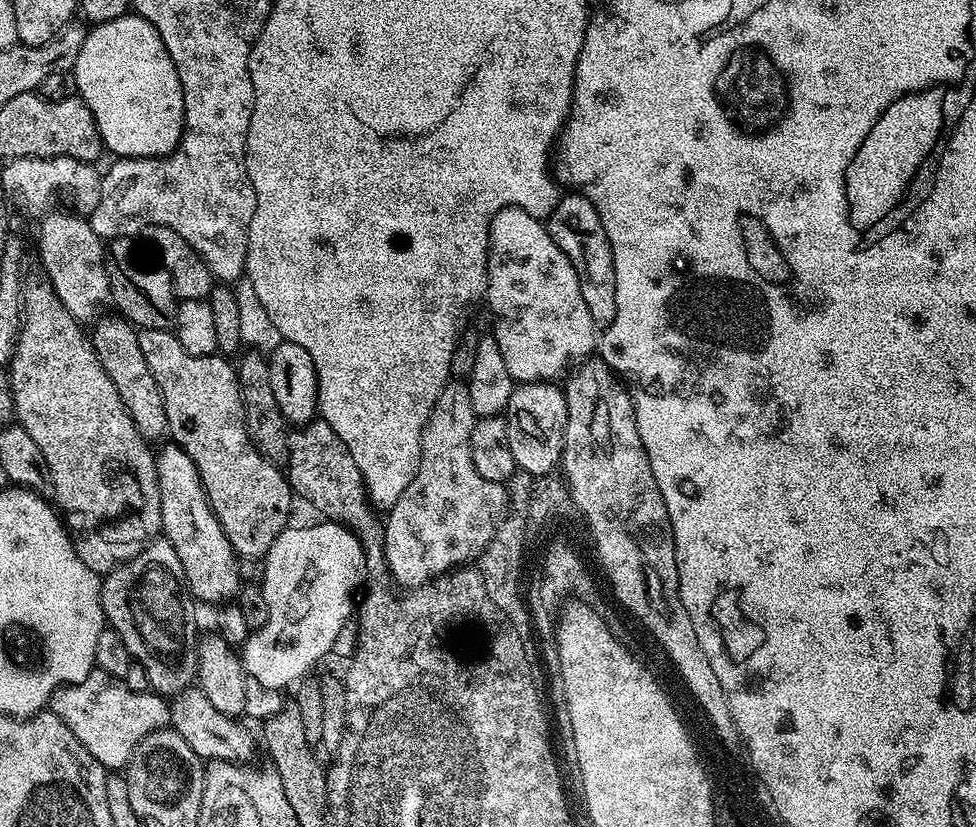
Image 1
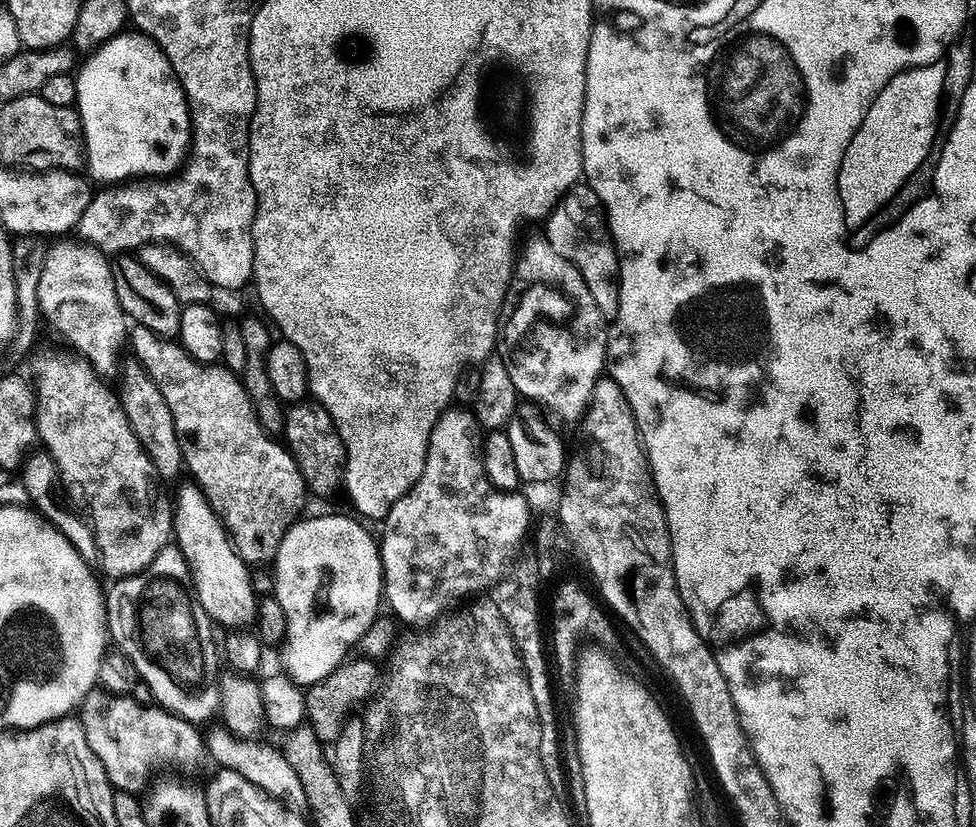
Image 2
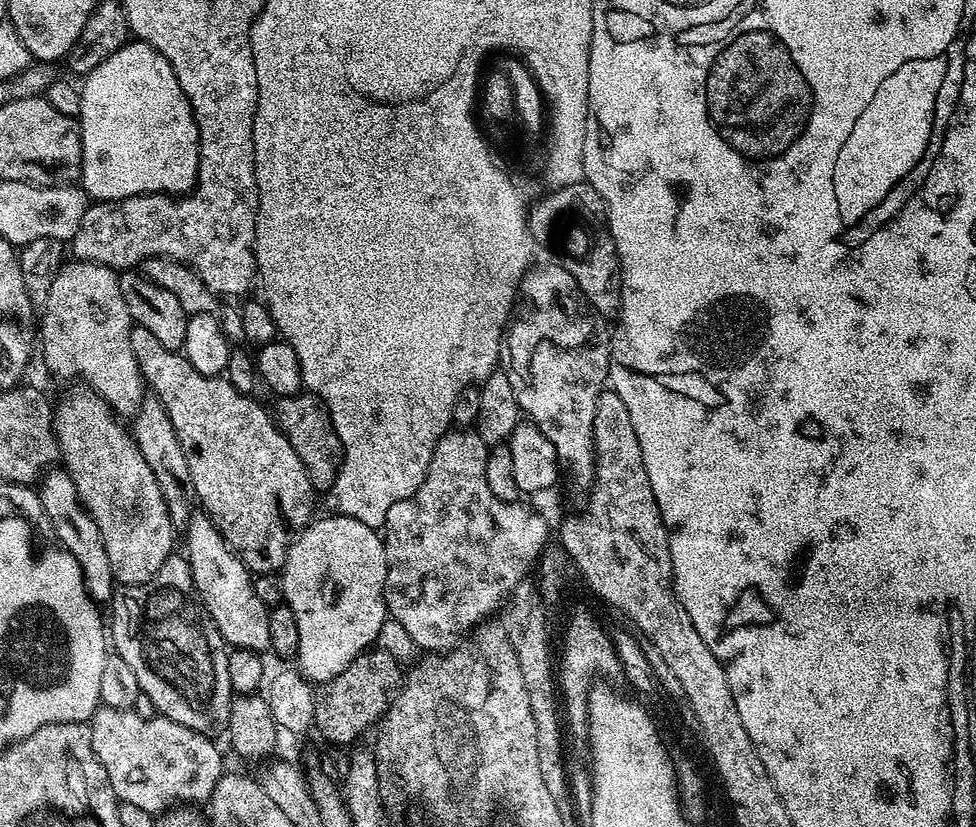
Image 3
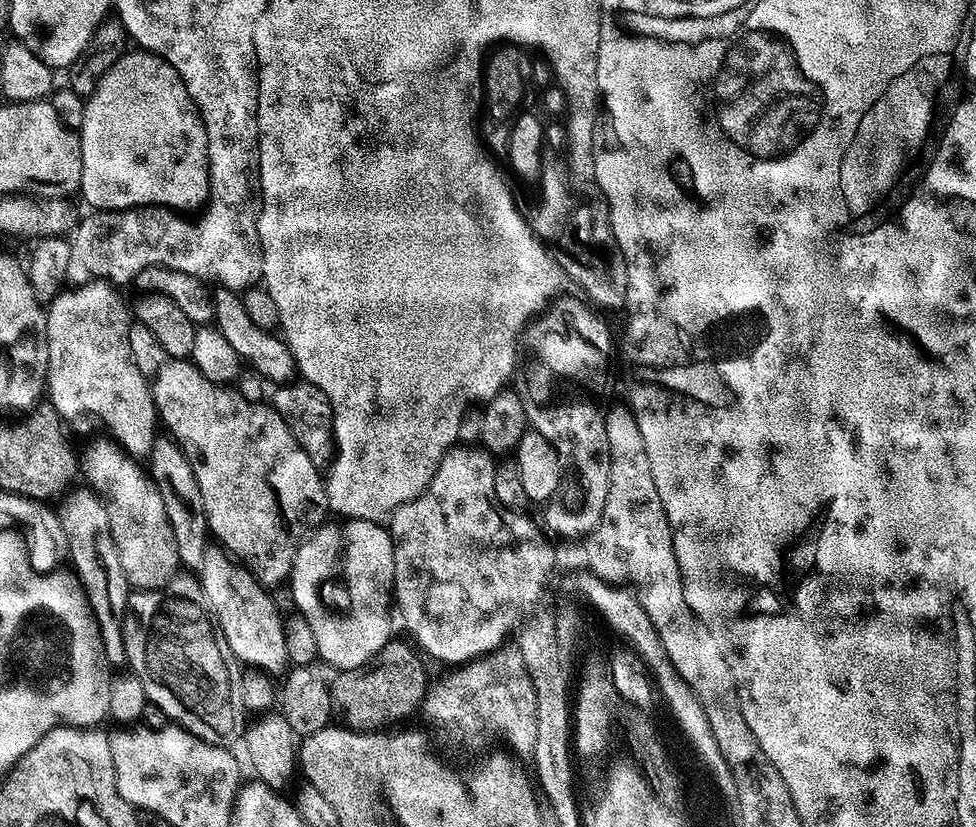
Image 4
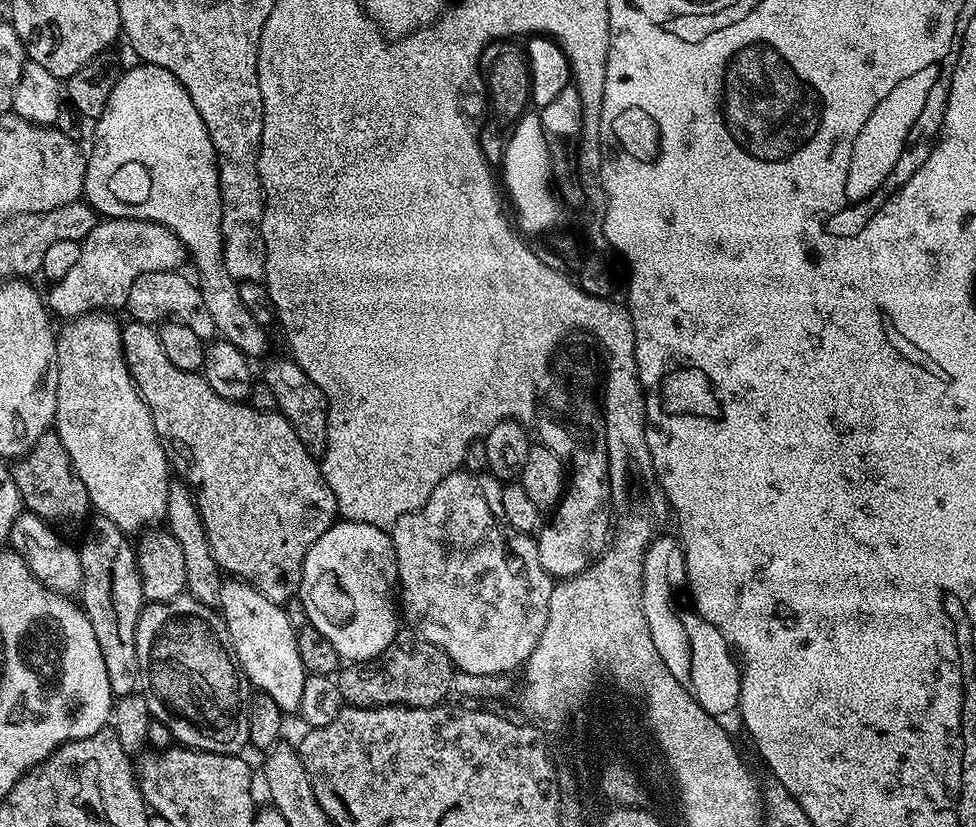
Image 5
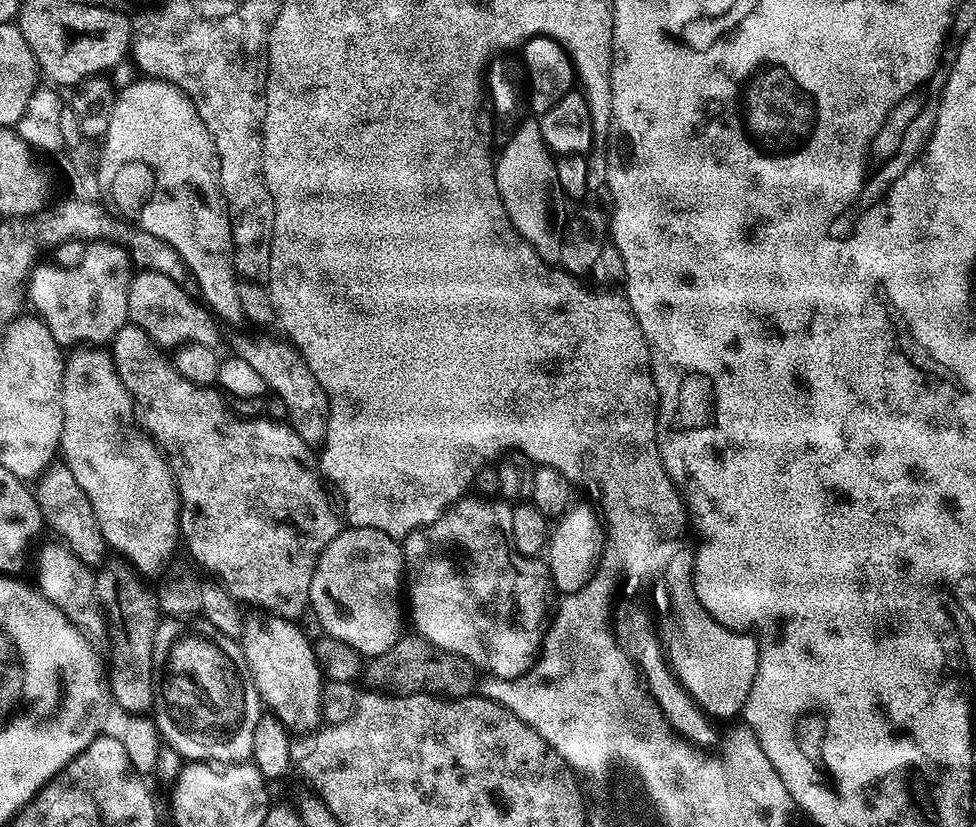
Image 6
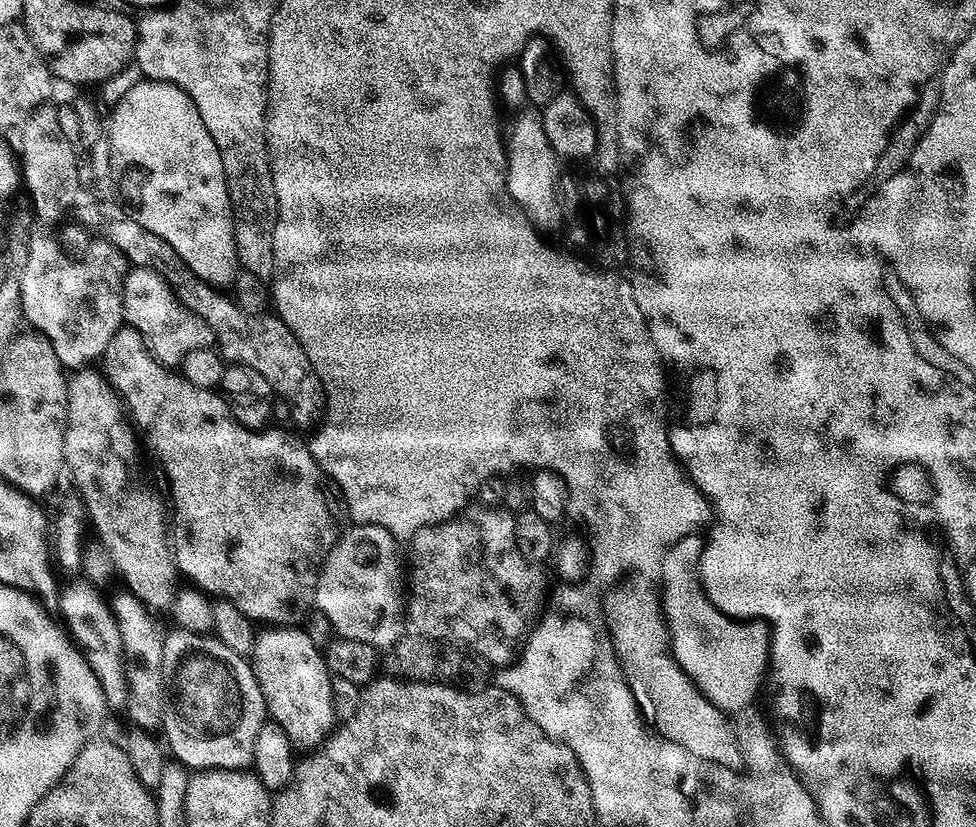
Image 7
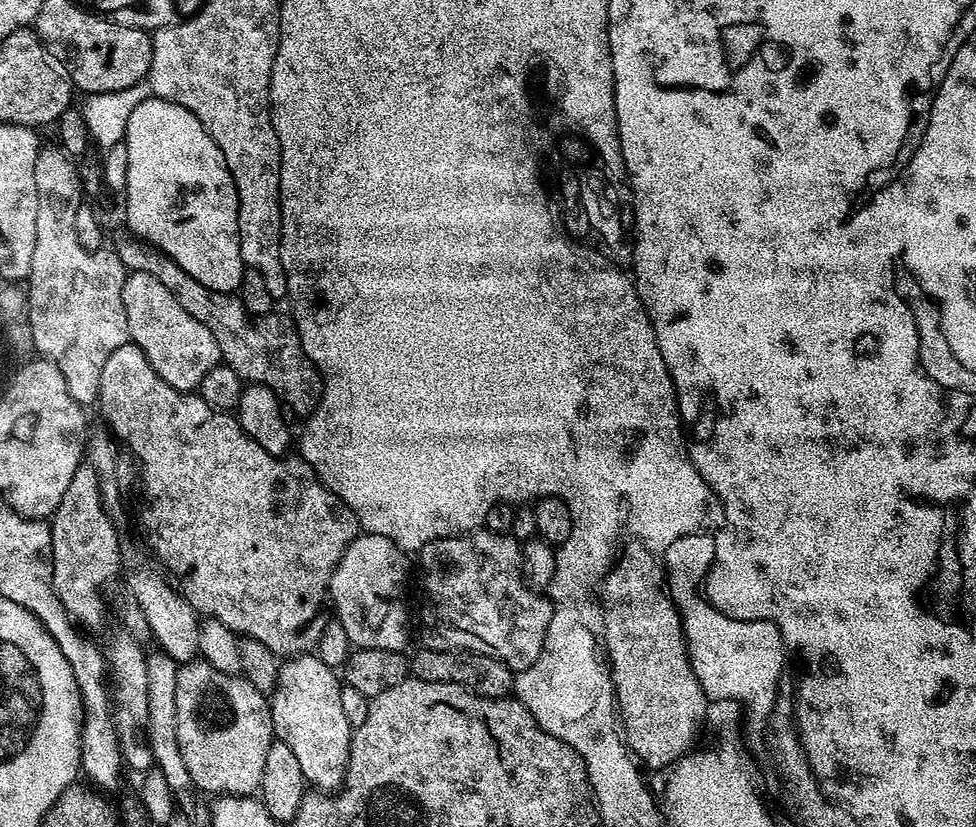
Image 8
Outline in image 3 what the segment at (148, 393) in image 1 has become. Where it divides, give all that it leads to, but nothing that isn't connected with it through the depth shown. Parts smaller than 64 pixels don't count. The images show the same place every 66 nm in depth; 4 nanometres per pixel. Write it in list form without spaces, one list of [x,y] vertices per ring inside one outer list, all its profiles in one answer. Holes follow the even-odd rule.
[[[148,394],[141,400],[140,407],[136,409],[131,420],[130,435],[135,440],[142,458],[146,458],[146,466],[150,466],[150,470],[162,490],[162,498],[166,502],[166,510],[172,519],[173,529],[183,529],[187,525],[188,519],[194,515],[194,508],[191,508],[194,500],[190,495],[190,481],[184,451],[178,442],[176,431],[172,429],[172,423],[166,410],[155,396]]]

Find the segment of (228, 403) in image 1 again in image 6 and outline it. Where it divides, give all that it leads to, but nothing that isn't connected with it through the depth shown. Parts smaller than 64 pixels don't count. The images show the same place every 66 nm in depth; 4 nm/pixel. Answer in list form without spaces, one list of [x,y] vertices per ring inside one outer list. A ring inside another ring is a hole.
[[[134,323],[123,324],[113,334],[110,341],[110,351],[118,378],[122,378],[126,390],[134,397],[134,411],[140,427],[156,441],[157,448],[164,453],[168,463],[172,465],[172,474],[176,477],[176,489],[180,492],[180,536],[192,536],[192,542],[186,546],[186,552],[193,556],[193,561],[197,565],[201,565],[204,560],[208,560],[208,565],[212,564],[212,566],[207,571],[213,577],[217,578],[220,573],[224,572],[224,576],[219,579],[219,583],[222,585],[223,582],[228,580],[223,586],[225,588],[232,584],[228,593],[231,594],[233,600],[237,602],[245,600],[248,604],[256,604],[252,606],[270,612],[274,616],[283,616],[286,620],[295,621],[300,618],[296,616],[302,615],[309,607],[308,591],[312,581],[312,571],[316,568],[316,557],[342,530],[341,509],[338,507],[337,501],[318,467],[318,460],[313,449],[306,442],[302,442],[302,438],[298,438],[296,431],[287,423],[267,418],[243,420],[242,417],[235,416],[228,409],[227,402],[229,403],[229,401],[215,387],[195,384],[186,378],[182,378],[182,374],[178,374],[178,370],[173,366],[171,359],[162,351],[160,345],[155,344],[146,334],[146,330],[142,330]]]

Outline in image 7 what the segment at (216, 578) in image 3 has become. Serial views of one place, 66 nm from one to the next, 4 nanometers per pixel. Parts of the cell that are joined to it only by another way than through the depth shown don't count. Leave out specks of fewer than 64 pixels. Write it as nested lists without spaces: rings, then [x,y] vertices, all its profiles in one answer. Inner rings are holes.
[[[268,626],[263,630],[256,633],[251,659],[267,715],[271,723],[277,724],[292,739],[293,745],[308,748],[304,750],[315,749],[323,745],[338,724],[332,701],[334,677],[324,661],[323,651],[316,649],[315,642],[301,627]]]

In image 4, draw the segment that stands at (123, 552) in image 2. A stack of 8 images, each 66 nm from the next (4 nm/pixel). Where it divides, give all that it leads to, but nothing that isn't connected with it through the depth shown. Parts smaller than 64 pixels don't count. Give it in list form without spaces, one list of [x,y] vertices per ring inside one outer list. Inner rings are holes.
[[[104,440],[94,441],[92,449],[82,456],[82,472],[88,475],[87,483],[100,496],[104,495],[102,504],[109,515],[112,545],[122,562],[129,585],[136,590],[162,588],[181,567],[178,542],[174,542],[174,530],[170,530],[162,498],[156,493],[145,471],[143,474],[136,465],[139,463],[115,443]]]

